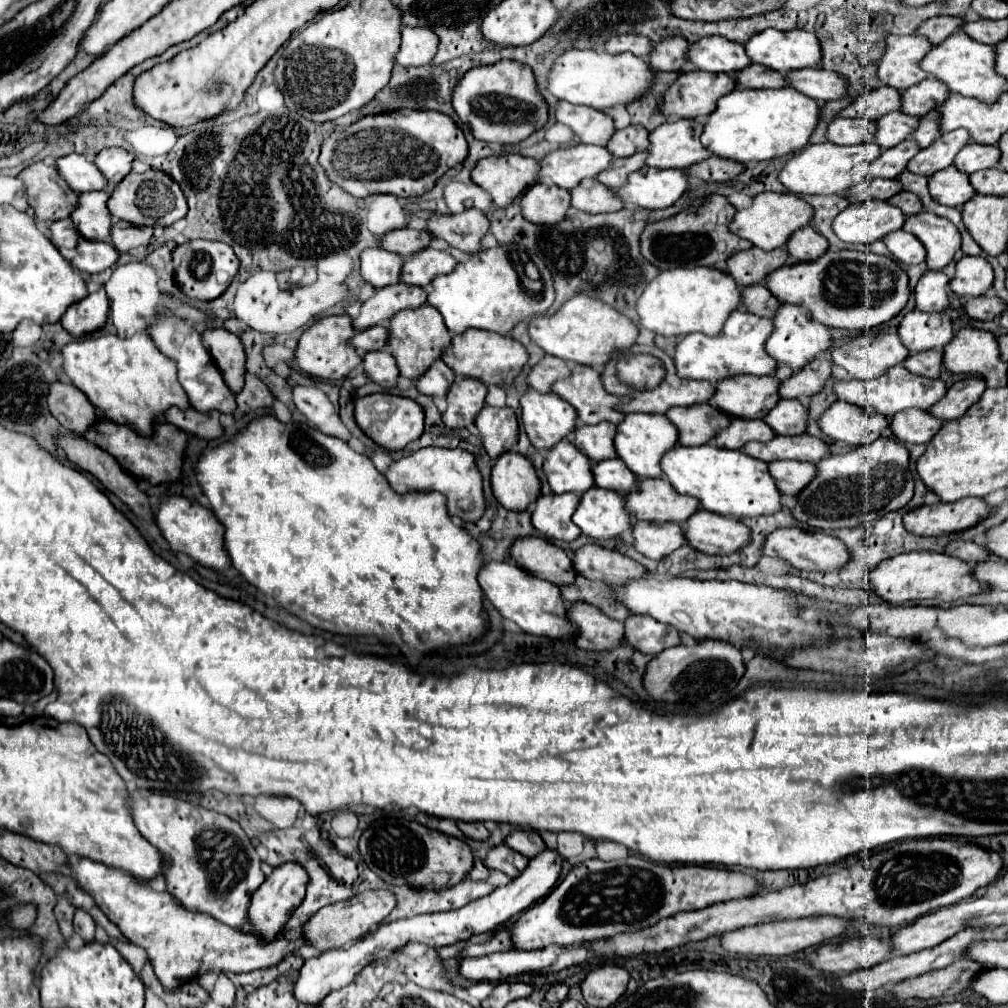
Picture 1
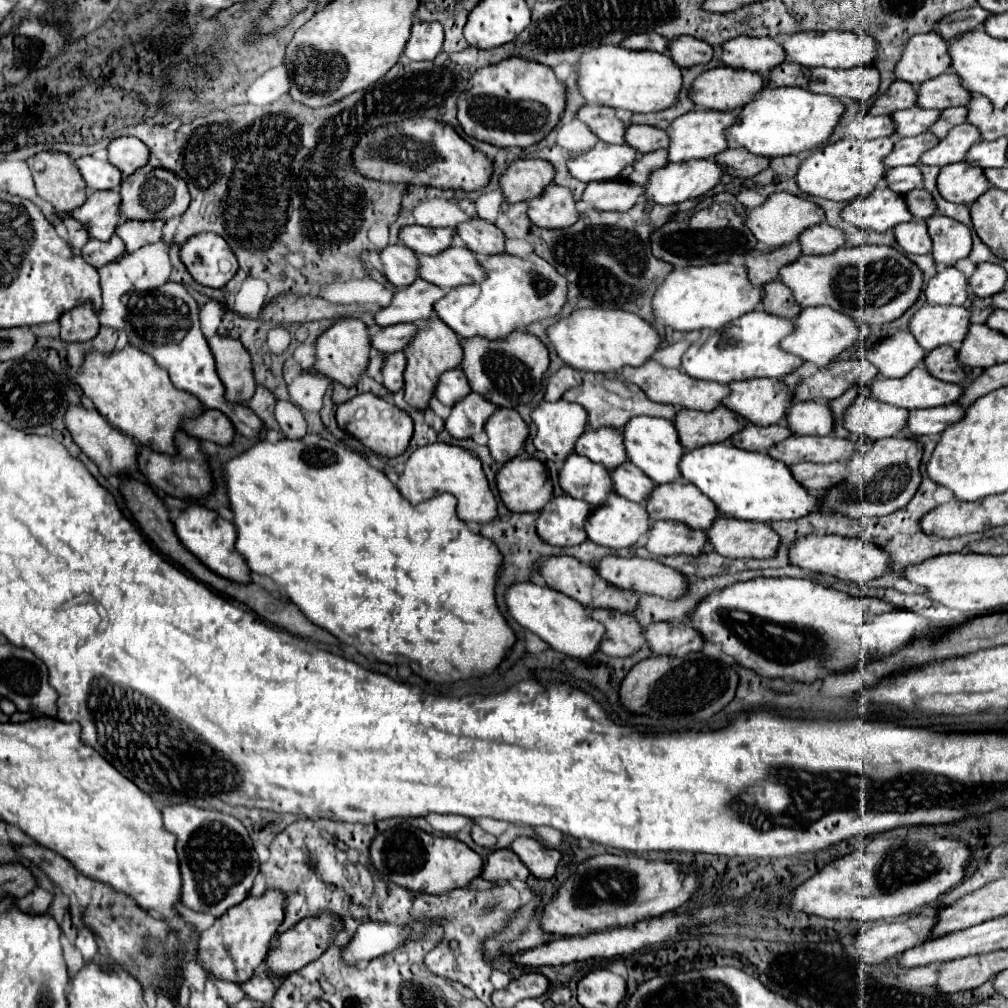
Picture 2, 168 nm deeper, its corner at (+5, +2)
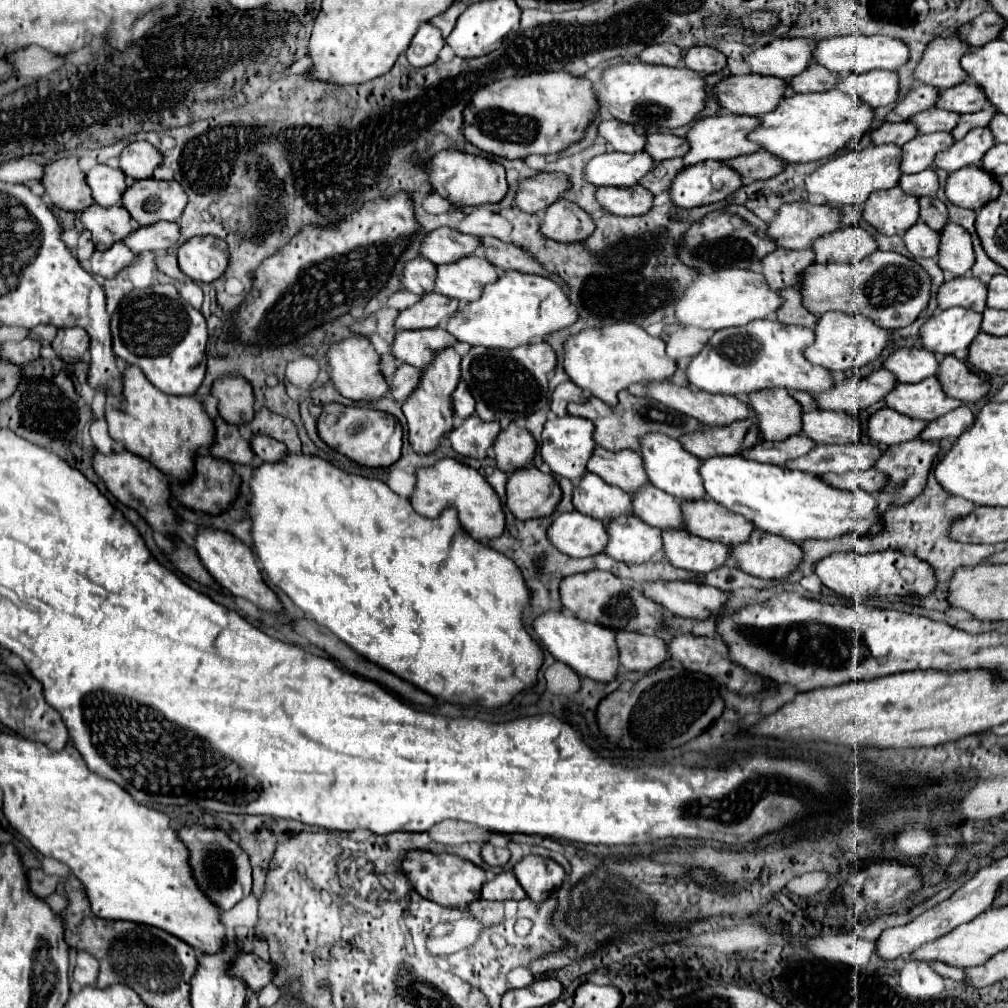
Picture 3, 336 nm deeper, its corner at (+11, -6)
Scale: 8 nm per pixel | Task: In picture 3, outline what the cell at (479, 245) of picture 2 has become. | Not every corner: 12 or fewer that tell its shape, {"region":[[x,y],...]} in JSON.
{"region":[[482,236],[484,258],[500,270],[546,276],[530,254]]}

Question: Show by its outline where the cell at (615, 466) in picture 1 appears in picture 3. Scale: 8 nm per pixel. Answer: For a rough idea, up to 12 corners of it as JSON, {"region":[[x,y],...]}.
{"region":[[652,484],[632,512],[660,530],[682,528],[680,500]]}

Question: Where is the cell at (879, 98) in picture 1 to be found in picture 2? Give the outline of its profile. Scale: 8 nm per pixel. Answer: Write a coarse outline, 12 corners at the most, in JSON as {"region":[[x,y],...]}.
{"region":[[896,80],[878,96],[870,114],[916,106],[916,88]]}

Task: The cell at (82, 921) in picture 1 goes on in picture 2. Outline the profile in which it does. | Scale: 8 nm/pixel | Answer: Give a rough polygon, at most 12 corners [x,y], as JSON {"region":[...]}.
{"region":[[88,928],[78,930],[76,946],[86,962],[98,958],[98,946]]}

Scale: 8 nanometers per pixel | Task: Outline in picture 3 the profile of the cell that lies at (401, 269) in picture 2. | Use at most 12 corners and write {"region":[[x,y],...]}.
{"region":[[418,256],[402,270],[402,286],[422,296],[434,290],[436,266]]}

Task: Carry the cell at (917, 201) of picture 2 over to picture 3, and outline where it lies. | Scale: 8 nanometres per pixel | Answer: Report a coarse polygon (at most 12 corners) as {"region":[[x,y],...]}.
{"region":[[932,196],[920,202],[920,222],[940,230],[948,222],[946,206]]}

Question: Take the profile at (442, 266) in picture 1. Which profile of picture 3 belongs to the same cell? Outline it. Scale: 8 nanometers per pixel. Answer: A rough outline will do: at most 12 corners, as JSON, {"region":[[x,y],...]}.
{"region":[[472,254],[436,266],[434,290],[466,304],[498,280]]}

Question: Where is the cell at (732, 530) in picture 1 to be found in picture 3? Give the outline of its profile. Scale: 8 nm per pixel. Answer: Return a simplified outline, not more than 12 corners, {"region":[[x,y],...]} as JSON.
{"region":[[756,528],[730,546],[746,574],[786,578],[802,562],[792,540]]}

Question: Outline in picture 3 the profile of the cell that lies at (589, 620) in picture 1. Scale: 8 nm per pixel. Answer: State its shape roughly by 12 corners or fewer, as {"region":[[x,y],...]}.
{"region":[[616,632],[626,670],[650,672],[666,658],[664,640]]}

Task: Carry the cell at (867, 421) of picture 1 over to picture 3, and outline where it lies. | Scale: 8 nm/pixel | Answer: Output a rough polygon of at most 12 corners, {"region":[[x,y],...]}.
{"region":[[882,408],[868,438],[884,446],[914,440],[926,422]]}

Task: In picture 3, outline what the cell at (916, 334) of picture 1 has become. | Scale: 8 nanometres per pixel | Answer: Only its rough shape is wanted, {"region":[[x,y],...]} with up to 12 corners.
{"region":[[968,308],[936,312],[920,342],[936,356],[964,354],[982,314]]}

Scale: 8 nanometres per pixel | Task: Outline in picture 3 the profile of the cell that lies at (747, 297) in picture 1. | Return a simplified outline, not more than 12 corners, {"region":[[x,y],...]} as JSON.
{"region":[[798,286],[780,292],[778,322],[808,326],[816,316],[802,306]]}

